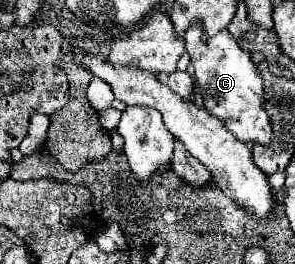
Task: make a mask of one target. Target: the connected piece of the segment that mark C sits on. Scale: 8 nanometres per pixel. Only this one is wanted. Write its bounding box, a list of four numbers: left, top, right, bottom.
[185,24,273,146]

